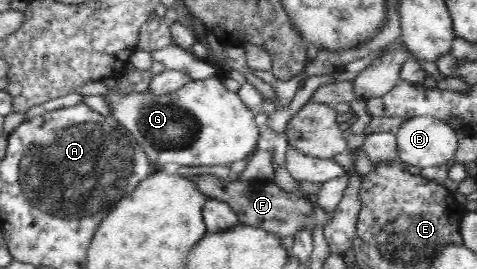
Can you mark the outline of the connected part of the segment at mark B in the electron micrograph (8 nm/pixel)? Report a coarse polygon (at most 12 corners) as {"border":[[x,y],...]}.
{"border":[[414,116],[397,130],[403,163],[436,167],[456,155],[457,132]]}

